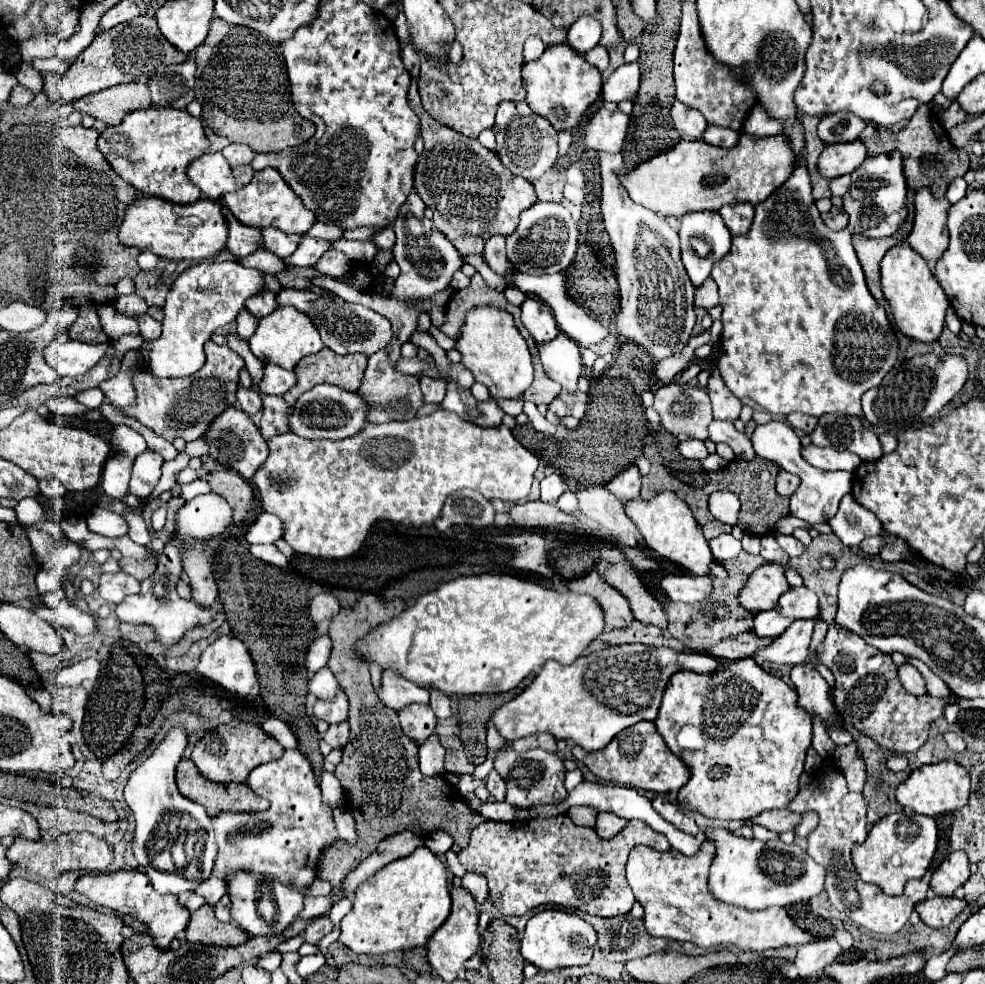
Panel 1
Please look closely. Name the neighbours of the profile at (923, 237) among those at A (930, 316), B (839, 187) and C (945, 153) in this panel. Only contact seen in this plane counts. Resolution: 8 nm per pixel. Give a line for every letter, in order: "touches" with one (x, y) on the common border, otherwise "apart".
A: touches (919, 255)
B: apart
C: touches (929, 191)

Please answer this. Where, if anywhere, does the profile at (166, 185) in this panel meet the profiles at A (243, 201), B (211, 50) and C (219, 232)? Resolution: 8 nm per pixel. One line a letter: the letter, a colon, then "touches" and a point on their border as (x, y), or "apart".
A: apart
B: touches (203, 124)
C: touches (169, 200)

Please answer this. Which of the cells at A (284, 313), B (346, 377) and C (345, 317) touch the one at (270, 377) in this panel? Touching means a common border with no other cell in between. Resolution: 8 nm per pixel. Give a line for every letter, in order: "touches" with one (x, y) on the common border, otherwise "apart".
A: touches (279, 366)
B: touches (295, 382)
C: apart

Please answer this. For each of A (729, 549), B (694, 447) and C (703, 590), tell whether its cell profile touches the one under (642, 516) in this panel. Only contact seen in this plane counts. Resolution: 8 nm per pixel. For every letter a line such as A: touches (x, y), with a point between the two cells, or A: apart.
A: touches (710, 551)
B: apart
C: touches (697, 574)

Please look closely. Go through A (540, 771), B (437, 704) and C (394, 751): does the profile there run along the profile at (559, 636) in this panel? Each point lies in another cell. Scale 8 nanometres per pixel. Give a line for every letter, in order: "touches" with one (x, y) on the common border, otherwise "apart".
A: apart
B: touches (440, 691)
C: touches (374, 629)

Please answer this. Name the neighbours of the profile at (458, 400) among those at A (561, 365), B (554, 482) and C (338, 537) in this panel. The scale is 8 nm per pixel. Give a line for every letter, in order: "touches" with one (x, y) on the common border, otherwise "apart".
A: apart
B: apart
C: touches (467, 420)

